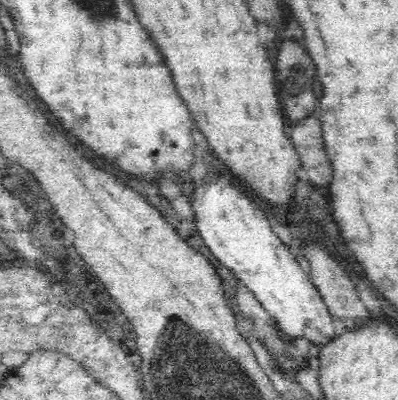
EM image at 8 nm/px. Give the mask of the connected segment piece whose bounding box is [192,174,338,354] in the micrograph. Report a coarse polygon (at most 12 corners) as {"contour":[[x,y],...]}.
{"contour":[[225,175],[193,194],[197,232],[287,346],[338,335],[323,295]]}

